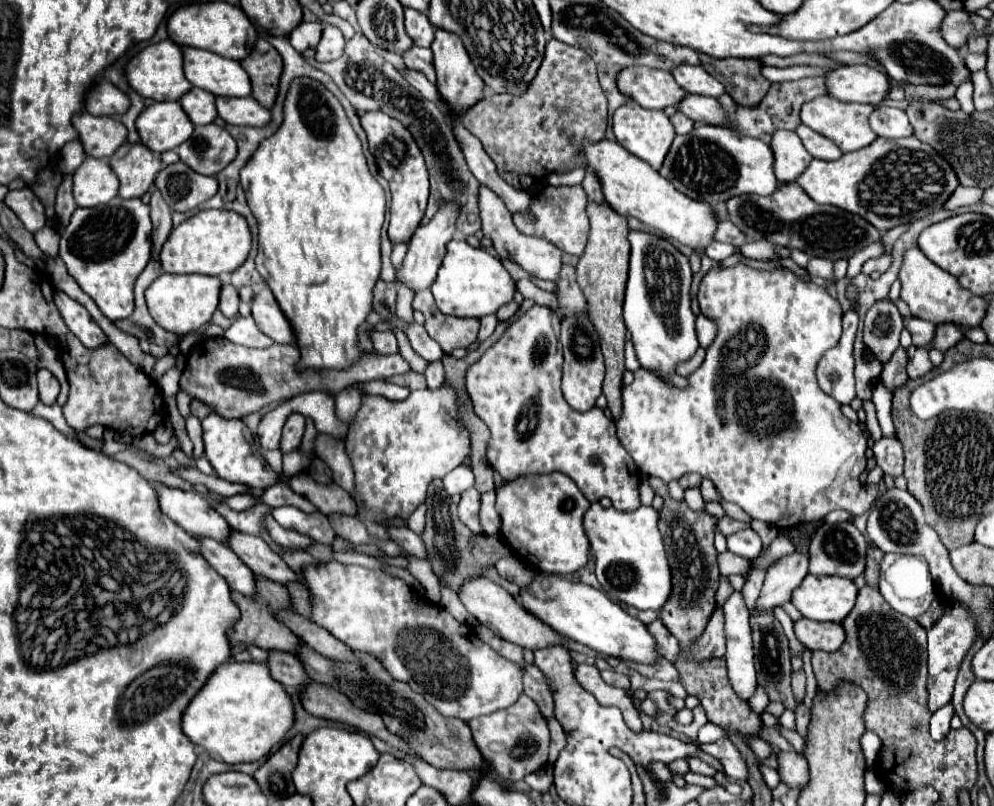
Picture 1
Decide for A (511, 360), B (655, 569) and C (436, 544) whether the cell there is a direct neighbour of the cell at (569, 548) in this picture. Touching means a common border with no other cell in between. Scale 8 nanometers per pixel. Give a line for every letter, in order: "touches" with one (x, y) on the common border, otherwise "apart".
A: touches (555, 472)
B: touches (584, 530)
C: touches (504, 543)

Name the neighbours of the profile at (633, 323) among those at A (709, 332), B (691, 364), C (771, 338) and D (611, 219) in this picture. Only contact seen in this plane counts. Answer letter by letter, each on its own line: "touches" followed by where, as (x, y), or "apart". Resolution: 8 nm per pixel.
A: touches (695, 332)
B: touches (685, 360)
C: touches (649, 370)
D: touches (626, 281)

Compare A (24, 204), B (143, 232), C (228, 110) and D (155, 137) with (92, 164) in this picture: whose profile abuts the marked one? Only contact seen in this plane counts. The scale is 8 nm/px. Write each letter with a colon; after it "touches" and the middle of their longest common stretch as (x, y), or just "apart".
A: apart
B: touches (98, 205)
C: apart
D: apart

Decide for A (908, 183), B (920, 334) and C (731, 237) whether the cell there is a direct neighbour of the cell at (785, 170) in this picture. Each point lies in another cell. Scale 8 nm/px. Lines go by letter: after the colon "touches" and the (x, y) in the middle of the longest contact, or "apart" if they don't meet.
A: touches (804, 170)
B: apart
C: apart

